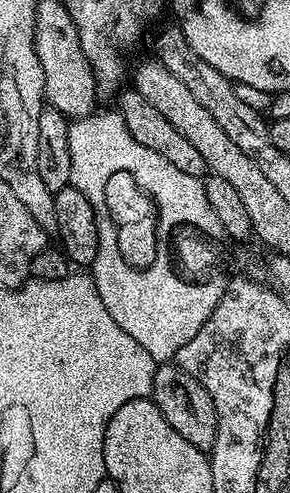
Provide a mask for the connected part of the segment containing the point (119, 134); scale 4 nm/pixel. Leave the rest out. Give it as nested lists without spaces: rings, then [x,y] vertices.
[[[114,109],[103,115],[95,113],[73,120],[68,129],[68,151],[72,153],[70,186],[80,189],[80,193],[92,201],[96,213],[96,234],[100,237],[100,245],[96,249],[92,274],[100,301],[112,313],[117,325],[154,359],[173,360],[180,349],[200,333],[204,321],[212,317],[212,309],[216,309],[221,301],[218,287],[186,287],[186,283],[178,283],[162,263],[158,263],[154,271],[126,271],[126,263],[122,263],[118,251],[114,251],[114,231],[110,231],[110,219],[106,219],[102,189],[115,182],[114,175],[126,175],[125,186],[149,189],[158,195],[158,203],[162,203],[162,223],[178,223],[178,219],[182,219],[182,223],[198,223],[198,227],[206,227],[206,231],[218,231],[220,217],[216,217],[216,209],[210,204],[205,182],[188,177],[188,173],[180,173],[172,161],[164,161],[160,153],[152,153],[152,149],[140,145]]]

